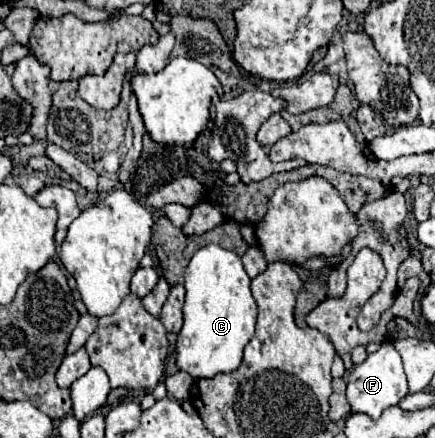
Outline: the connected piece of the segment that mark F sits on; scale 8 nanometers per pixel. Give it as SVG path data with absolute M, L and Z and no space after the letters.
M382 343L382 347L376 353L370 353L368 359L360 365L356 365L352 369L352 373L348 375L348 403L352 407L354 413L364 413L370 415L372 419L378 419L380 413L386 407L398 405L398 401L402 397L406 397L408 393L408 381L406 381L406 373L402 369L402 359L398 355L398 351L394 351L394 347L390 347L390 343Z

